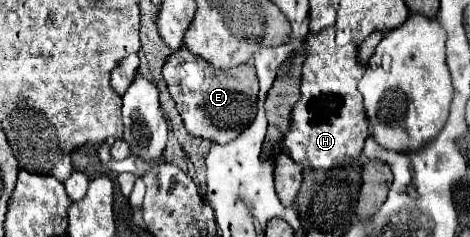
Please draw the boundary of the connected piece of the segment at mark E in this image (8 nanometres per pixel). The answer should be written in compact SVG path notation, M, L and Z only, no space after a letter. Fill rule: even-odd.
M187 47L171 53L167 65L163 67L163 77L167 81L169 93L181 113L185 127L191 135L209 139L213 143L229 143L243 129L249 127L251 115L257 115L257 93L259 83L255 75L255 67L251 63L231 67L229 71L219 71L207 65L201 57L193 55Z

